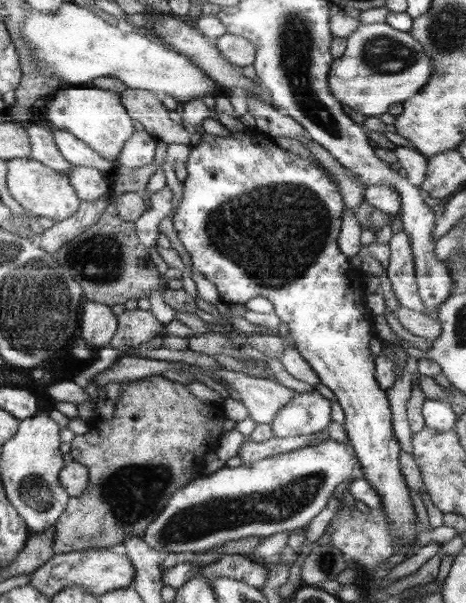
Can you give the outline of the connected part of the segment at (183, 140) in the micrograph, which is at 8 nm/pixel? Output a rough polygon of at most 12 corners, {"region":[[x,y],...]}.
{"region":[[128,88],[122,101],[130,117],[165,144],[197,146],[160,95]]}

